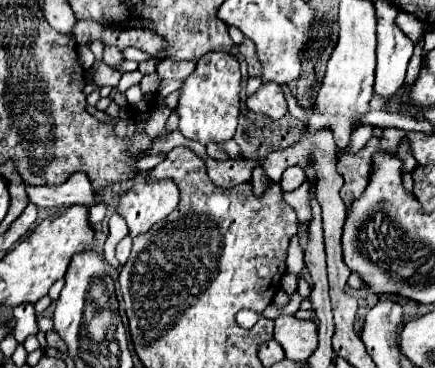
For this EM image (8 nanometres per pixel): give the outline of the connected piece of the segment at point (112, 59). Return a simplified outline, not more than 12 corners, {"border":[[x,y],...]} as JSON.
{"border":[[107,46],[103,62],[107,66],[123,64],[123,52],[115,46]]}

